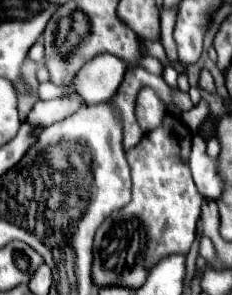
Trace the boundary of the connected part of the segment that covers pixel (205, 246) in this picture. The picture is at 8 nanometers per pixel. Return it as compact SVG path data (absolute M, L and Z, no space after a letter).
M207 235L199 237L199 255L209 259L211 263L215 263L215 249L213 249L213 243L211 243L211 239Z

